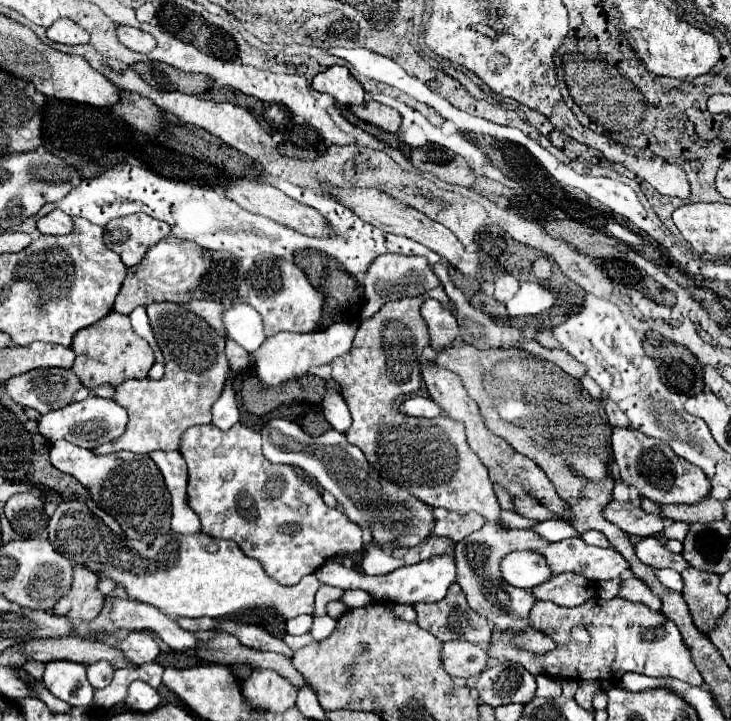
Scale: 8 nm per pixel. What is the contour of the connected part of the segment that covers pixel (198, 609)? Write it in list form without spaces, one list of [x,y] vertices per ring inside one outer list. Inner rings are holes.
[[[63,500],[49,520],[49,542],[73,566],[87,566],[101,578],[123,586],[129,598],[153,604],[171,618],[223,618],[249,608],[273,608],[285,620],[315,612],[315,592],[319,580],[315,574],[305,576],[297,586],[281,586],[263,572],[261,564],[245,556],[231,540],[217,540],[203,532],[155,536],[151,544],[133,538],[121,538],[109,530],[103,520],[89,514],[85,502]]]

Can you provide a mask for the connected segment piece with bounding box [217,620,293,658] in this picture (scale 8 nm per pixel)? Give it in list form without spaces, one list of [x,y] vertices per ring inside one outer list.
[[[223,620],[217,624],[219,630],[225,630],[229,634],[233,634],[235,638],[239,638],[245,646],[255,648],[255,650],[271,650],[277,654],[283,654],[287,658],[293,656],[293,650],[289,646],[285,646],[285,642],[281,638],[271,636],[265,628],[257,626],[257,624],[245,624],[245,622],[233,622],[233,620]]]

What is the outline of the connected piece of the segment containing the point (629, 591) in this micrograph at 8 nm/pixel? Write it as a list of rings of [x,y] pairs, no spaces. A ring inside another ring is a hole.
[[[627,580],[627,584],[623,584],[619,596],[629,602],[645,604],[651,610],[661,610],[661,598],[655,592],[651,592],[647,588],[647,584],[641,580]]]

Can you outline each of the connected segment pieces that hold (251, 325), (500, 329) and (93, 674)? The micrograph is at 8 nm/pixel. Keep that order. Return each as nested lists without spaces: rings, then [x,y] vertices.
[[[241,302],[241,304],[233,304],[225,308],[223,324],[227,334],[247,352],[255,352],[265,340],[261,316],[249,304]]]
[[[435,264],[433,266],[435,276],[441,280],[447,296],[451,298],[451,302],[455,304],[457,312],[455,318],[459,322],[459,336],[475,346],[475,348],[511,348],[513,342],[517,342],[521,336],[527,336],[527,330],[519,330],[513,326],[497,326],[485,312],[473,308],[463,292],[459,288],[455,288],[455,284],[449,278],[449,272],[443,264]]]
[[[99,660],[99,662],[93,662],[87,666],[87,680],[91,682],[93,688],[109,686],[113,674],[115,674],[115,668],[105,660]]]

